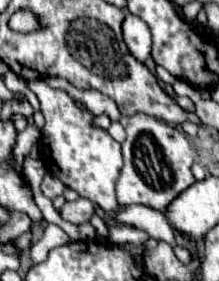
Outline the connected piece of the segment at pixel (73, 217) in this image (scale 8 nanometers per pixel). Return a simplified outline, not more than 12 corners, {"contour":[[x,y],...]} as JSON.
{"contour":[[87,198],[65,202],[59,216],[73,224],[87,222],[93,204]]}

